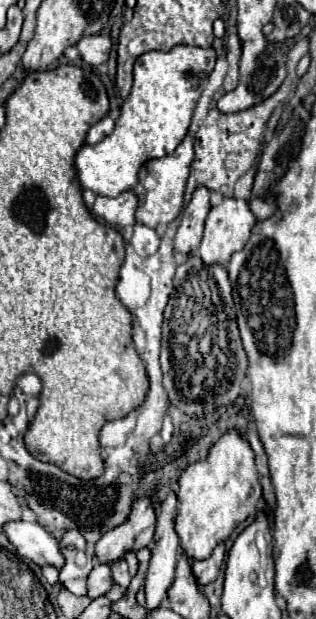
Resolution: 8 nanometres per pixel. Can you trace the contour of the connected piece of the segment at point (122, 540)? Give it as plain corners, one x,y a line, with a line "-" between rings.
150,497
134,501
128,521
112,531
108,531
94,547
96,563
112,565
126,557
128,551
138,553
154,541
156,513

